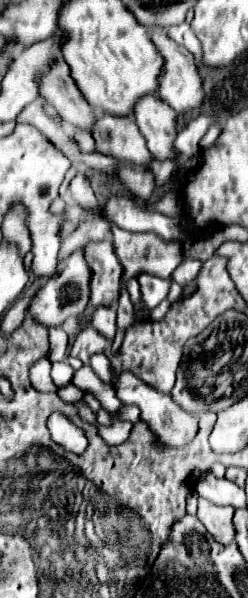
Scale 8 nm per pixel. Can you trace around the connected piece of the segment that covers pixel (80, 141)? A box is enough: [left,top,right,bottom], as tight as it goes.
[75,129,95,152]

